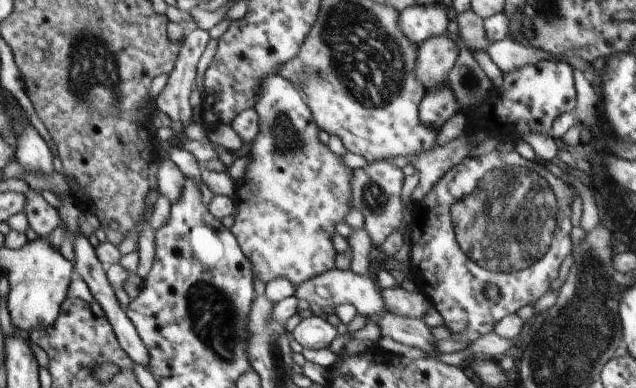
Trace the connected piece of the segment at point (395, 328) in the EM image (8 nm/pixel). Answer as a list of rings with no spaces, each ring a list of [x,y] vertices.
[[[383,311],[377,315],[365,317],[370,323],[375,323],[381,330],[381,337],[389,337],[393,341],[398,341],[403,345],[417,347],[421,351],[433,351],[435,349],[435,337],[431,333],[431,328],[423,319],[413,319],[413,317],[403,317]]]

